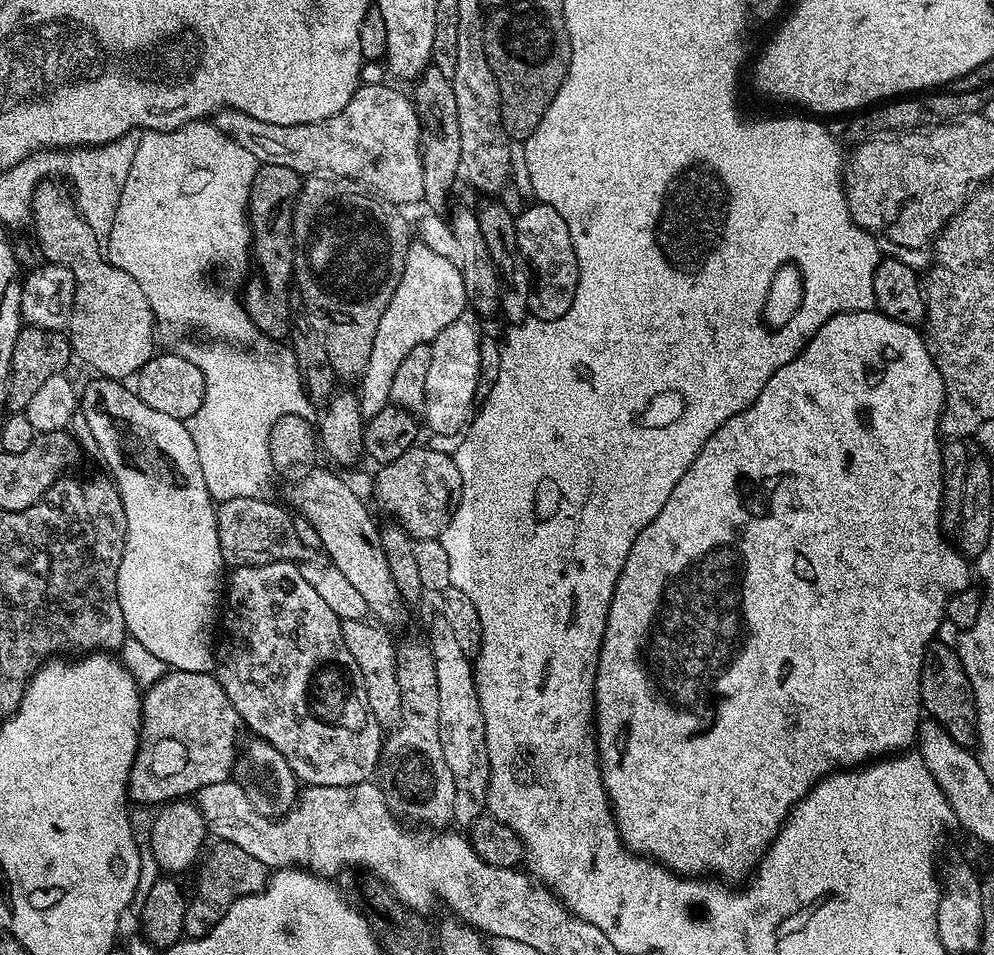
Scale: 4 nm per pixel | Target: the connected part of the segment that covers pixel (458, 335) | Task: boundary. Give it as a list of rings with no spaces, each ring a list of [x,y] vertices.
[[[459,316],[446,330],[432,339],[430,366],[426,373],[426,398],[422,409],[422,420],[436,436],[456,436],[467,429],[476,404],[476,387],[480,377],[480,342],[482,333],[476,329],[477,321]]]

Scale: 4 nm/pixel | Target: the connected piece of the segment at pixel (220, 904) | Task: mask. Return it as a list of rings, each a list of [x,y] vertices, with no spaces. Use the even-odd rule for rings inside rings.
[[[223,842],[213,843],[203,861],[204,869],[200,872],[200,881],[196,884],[196,897],[193,895],[188,902],[186,910],[186,922],[184,923],[184,936],[195,938],[204,936],[228,911],[228,907],[235,900],[241,900],[243,896],[253,896],[255,892],[263,892],[264,885],[270,879],[269,865],[258,862],[242,846],[234,846]]]

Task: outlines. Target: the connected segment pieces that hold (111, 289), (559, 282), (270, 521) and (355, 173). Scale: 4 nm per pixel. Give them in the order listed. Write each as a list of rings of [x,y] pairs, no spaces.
[[[56,180],[40,183],[33,196],[31,219],[42,258],[47,263],[66,265],[74,274],[74,306],[66,329],[73,355],[105,379],[121,381],[133,377],[156,352],[156,319],[141,286],[130,274],[109,263],[97,236],[63,183]]]
[[[532,202],[515,213],[516,255],[526,273],[528,302],[526,312],[533,320],[557,320],[570,310],[574,294],[578,290],[580,267],[574,254],[574,244],[562,214],[554,206]]]
[[[232,498],[219,503],[216,512],[219,552],[227,567],[235,570],[274,561],[296,564],[317,561],[317,549],[305,547],[300,542],[294,529],[295,517],[270,501],[268,498]]]
[[[388,82],[361,83],[338,114],[313,124],[274,126],[274,122],[258,122],[258,118],[233,108],[222,108],[214,116],[216,129],[238,142],[242,150],[250,150],[261,165],[286,166],[304,178],[317,175],[359,180],[397,206],[424,200],[419,122],[416,105]]]

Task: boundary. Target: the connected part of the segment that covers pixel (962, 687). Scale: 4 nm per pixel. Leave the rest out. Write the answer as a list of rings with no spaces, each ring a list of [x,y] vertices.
[[[933,642],[924,651],[920,671],[920,702],[923,711],[952,736],[958,744],[975,749],[976,742],[976,699],[970,686],[970,678],[960,661],[960,653],[948,644]]]

